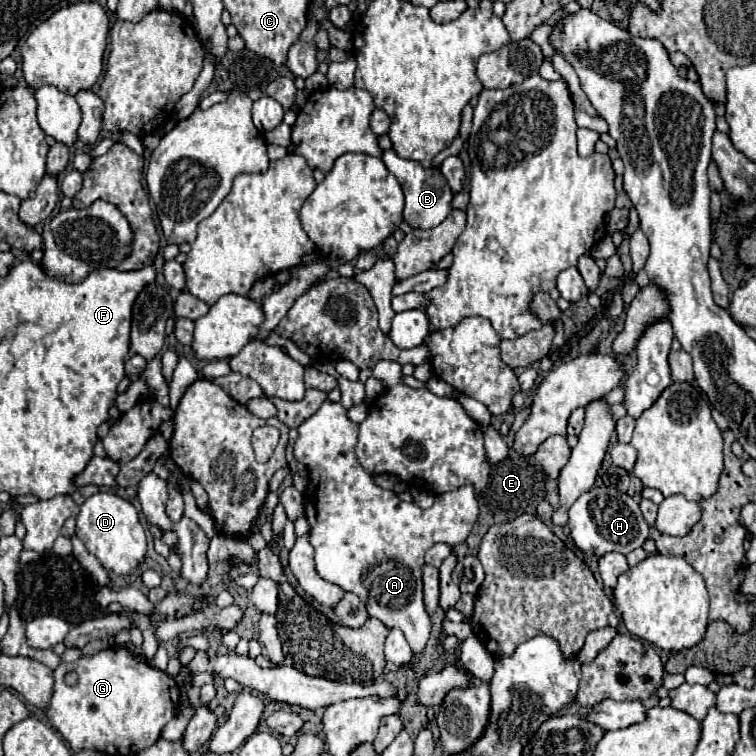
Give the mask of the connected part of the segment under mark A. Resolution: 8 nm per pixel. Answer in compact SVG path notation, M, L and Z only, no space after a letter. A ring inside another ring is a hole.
M324 401L322 407L298 427L298 439L294 443L294 457L308 467L308 489L304 493L306 519L310 523L310 543L316 549L316 571L322 579L336 583L344 591L356 593L368 609L370 617L380 619L386 627L398 627L406 635L412 653L420 655L430 637L430 617L422 601L422 563L424 553L436 543L458 545L462 543L472 525L478 519L478 501L474 489L464 485L462 489L436 495L430 509L420 509L414 503L400 501L392 491L380 489L372 475L358 465L354 445L358 441L358 425L346 417L346 409L340 403Z

